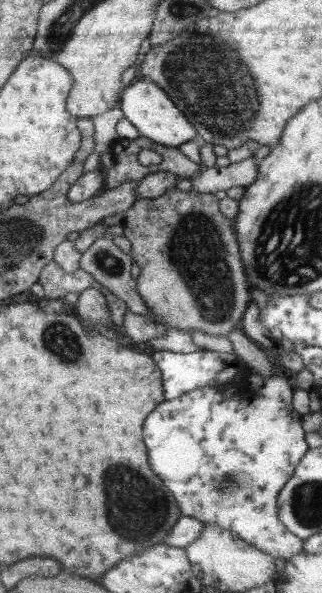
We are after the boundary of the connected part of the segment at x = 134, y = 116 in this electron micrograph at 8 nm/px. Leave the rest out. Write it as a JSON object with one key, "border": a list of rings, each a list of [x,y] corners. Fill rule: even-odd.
{"border":[[[149,81],[129,84],[119,94],[124,118],[132,123],[140,135],[161,145],[176,148],[197,135],[196,127],[181,113],[180,109],[167,97],[167,93]]]}

